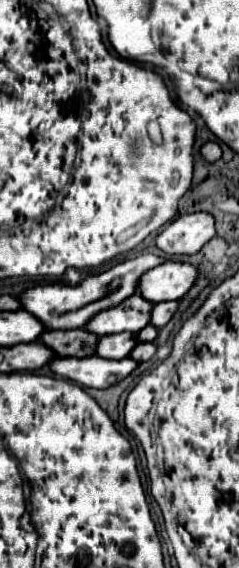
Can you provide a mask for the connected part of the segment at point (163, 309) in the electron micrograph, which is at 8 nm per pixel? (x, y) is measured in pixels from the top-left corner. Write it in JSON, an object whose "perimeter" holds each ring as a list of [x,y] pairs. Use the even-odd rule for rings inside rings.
{"perimeter":[[[163,301],[163,303],[157,303],[153,307],[153,313],[151,313],[151,323],[155,327],[159,327],[159,329],[165,327],[171,321],[171,317],[175,315],[177,309],[179,309],[179,301]]]}

